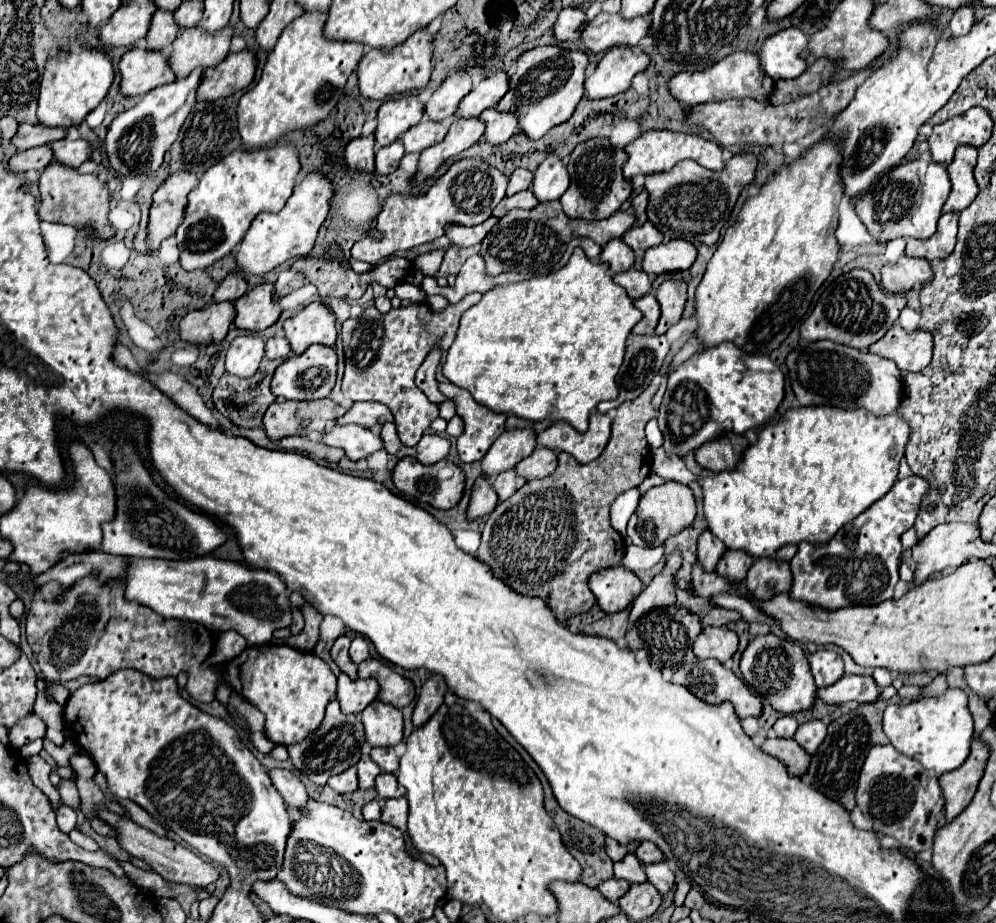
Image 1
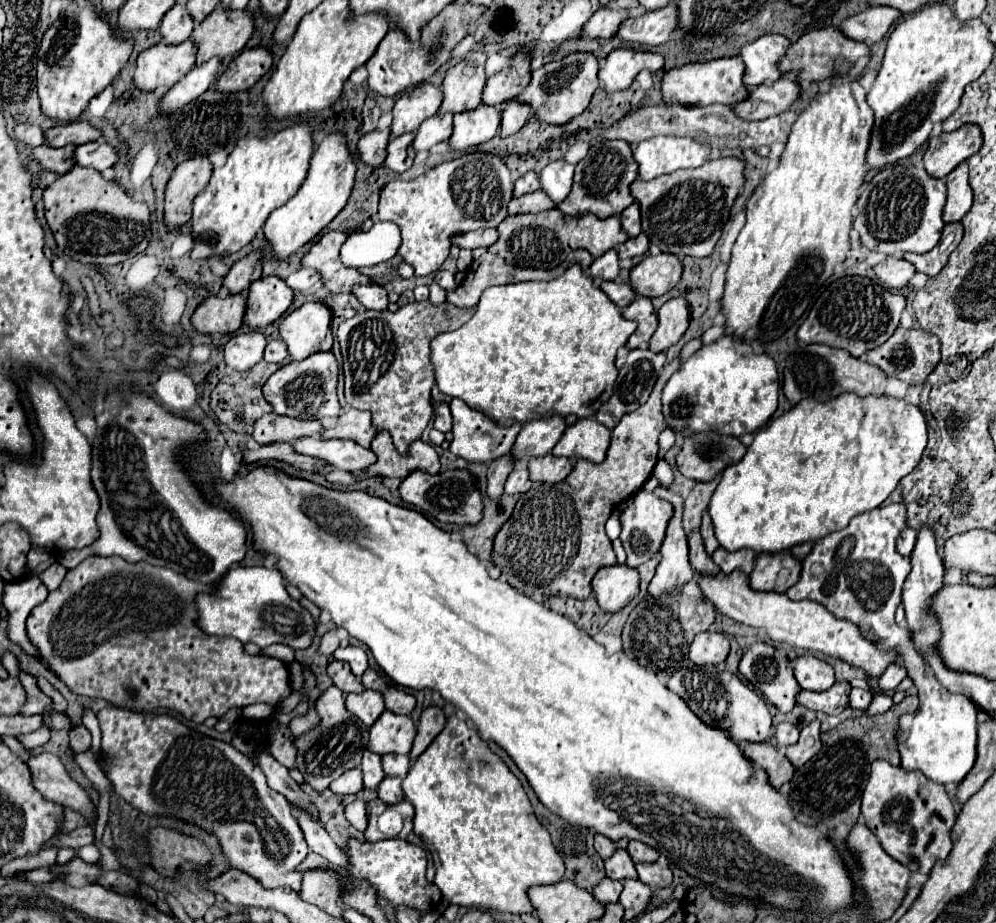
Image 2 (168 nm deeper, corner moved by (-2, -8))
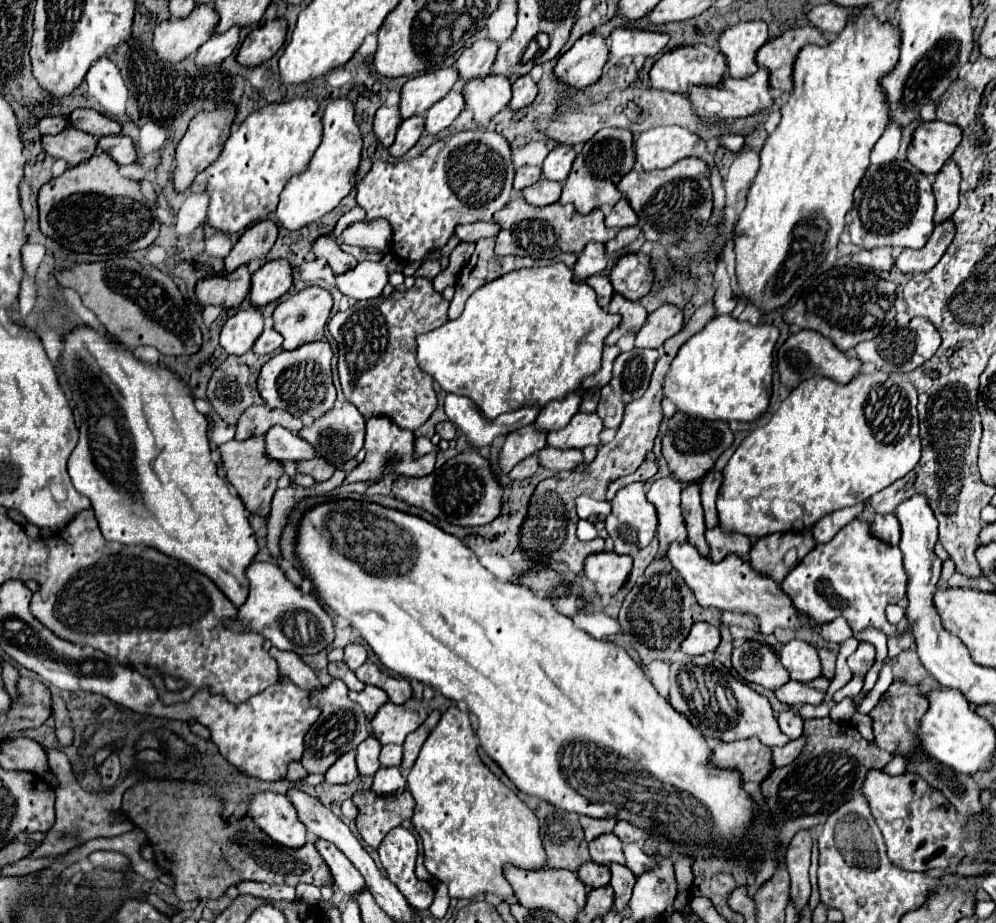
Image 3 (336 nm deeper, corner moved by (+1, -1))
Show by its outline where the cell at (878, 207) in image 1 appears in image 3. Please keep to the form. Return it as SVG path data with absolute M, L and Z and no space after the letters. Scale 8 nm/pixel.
M908 161L870 165L854 191L852 223L848 227L852 243L864 249L910 247L922 249L934 231L934 193L930 179Z

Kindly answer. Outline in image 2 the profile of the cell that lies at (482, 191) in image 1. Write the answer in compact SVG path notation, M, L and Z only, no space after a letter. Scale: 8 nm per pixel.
M469 152L461 158L441 162L433 170L413 178L413 180L391 180L381 188L379 196L379 220L391 220L399 226L403 244L399 248L399 256L413 266L415 276L427 276L445 262L451 242L449 238L455 234L465 234L479 228L497 228L499 222L507 216L507 204L511 200L513 182L509 176L509 168L505 162L491 152Z

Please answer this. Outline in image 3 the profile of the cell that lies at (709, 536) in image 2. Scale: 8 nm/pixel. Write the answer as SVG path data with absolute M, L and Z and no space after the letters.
M710 471L704 481L700 483L700 497L702 497L702 507L704 507L704 517L706 517L706 527L714 529L718 525L718 511L716 511L716 497L718 489L722 485L722 473Z

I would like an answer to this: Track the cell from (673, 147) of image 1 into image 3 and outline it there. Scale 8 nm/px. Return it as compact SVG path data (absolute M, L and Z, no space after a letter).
M654 127L634 141L636 161L646 169L666 169L684 157L704 157L706 143L682 127Z

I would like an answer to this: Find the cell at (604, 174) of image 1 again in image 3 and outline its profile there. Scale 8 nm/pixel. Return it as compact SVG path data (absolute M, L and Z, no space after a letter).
M602 129L590 141L584 143L582 151L574 159L574 167L564 183L558 203L572 203L578 213L588 215L592 209L602 205L614 205L622 195L618 193L618 181L632 171L634 167L634 149L632 133L626 129Z

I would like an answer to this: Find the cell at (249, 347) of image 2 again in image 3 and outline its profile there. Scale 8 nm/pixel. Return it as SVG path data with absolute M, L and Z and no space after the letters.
M256 307L238 309L222 327L220 333L220 347L228 355L244 355L252 349L254 341L262 333L262 315Z

